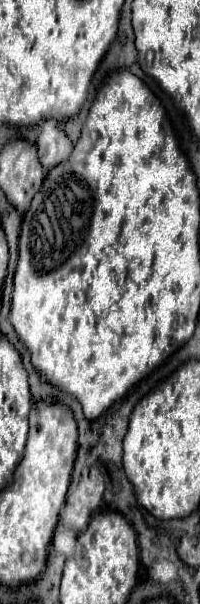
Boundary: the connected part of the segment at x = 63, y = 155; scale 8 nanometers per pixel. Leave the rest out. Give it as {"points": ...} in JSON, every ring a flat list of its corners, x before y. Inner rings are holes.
{"points":[[44,119,42,121,36,145,38,145,40,163,46,167,46,171,52,169,56,163,66,161,70,151,72,151,72,141,60,129,56,119]]}

